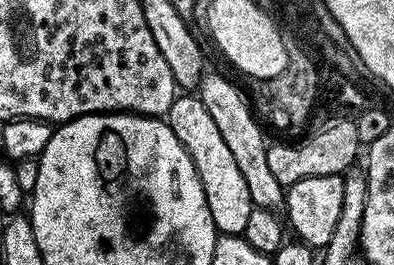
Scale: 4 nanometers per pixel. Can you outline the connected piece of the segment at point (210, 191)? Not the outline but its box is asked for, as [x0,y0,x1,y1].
[165,95,252,236]

